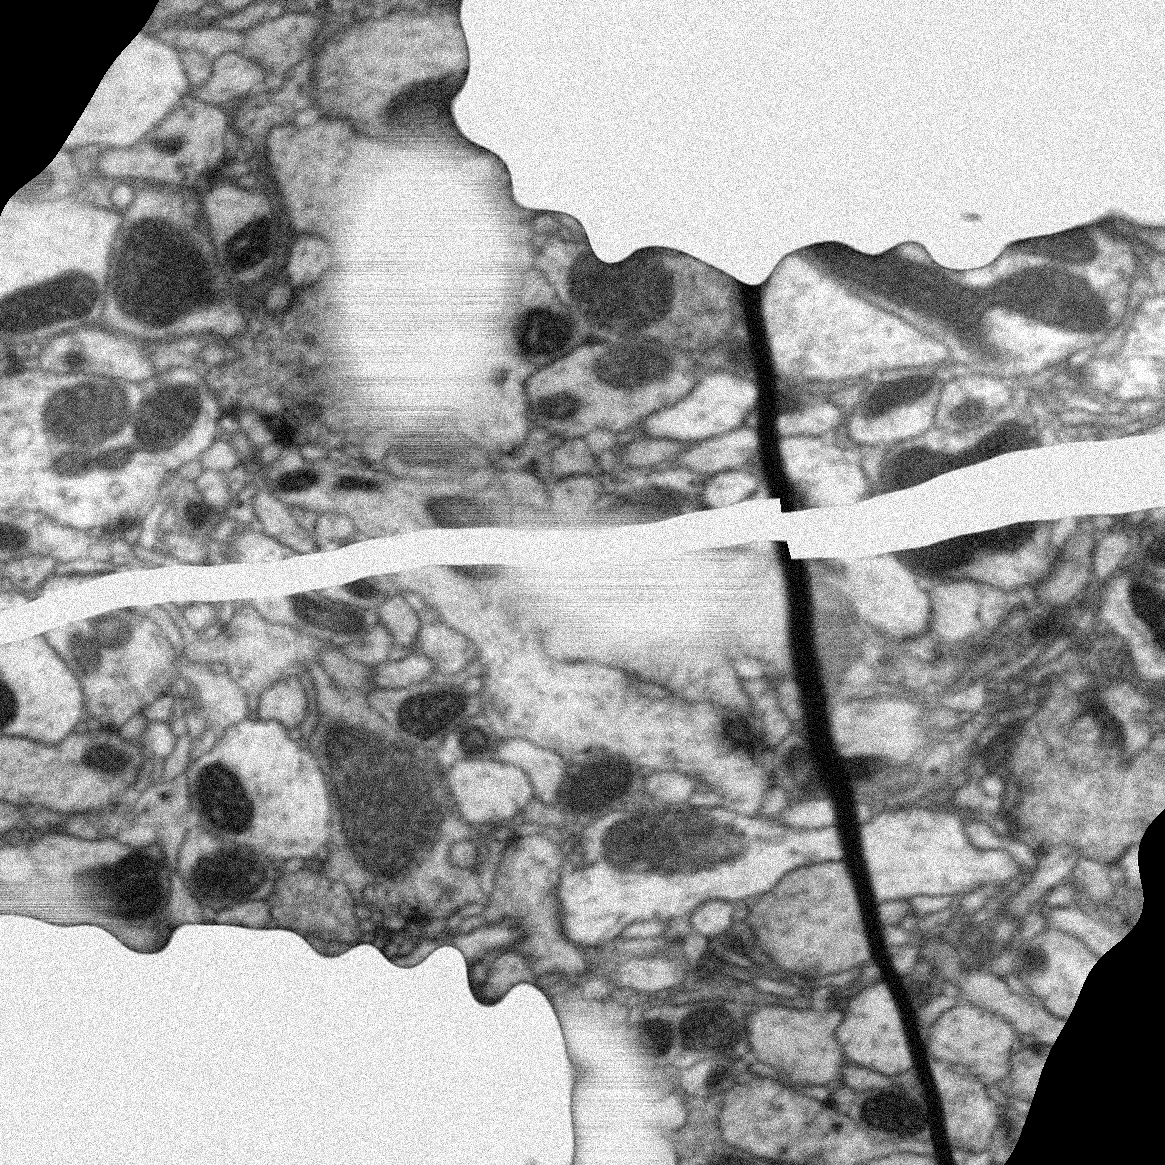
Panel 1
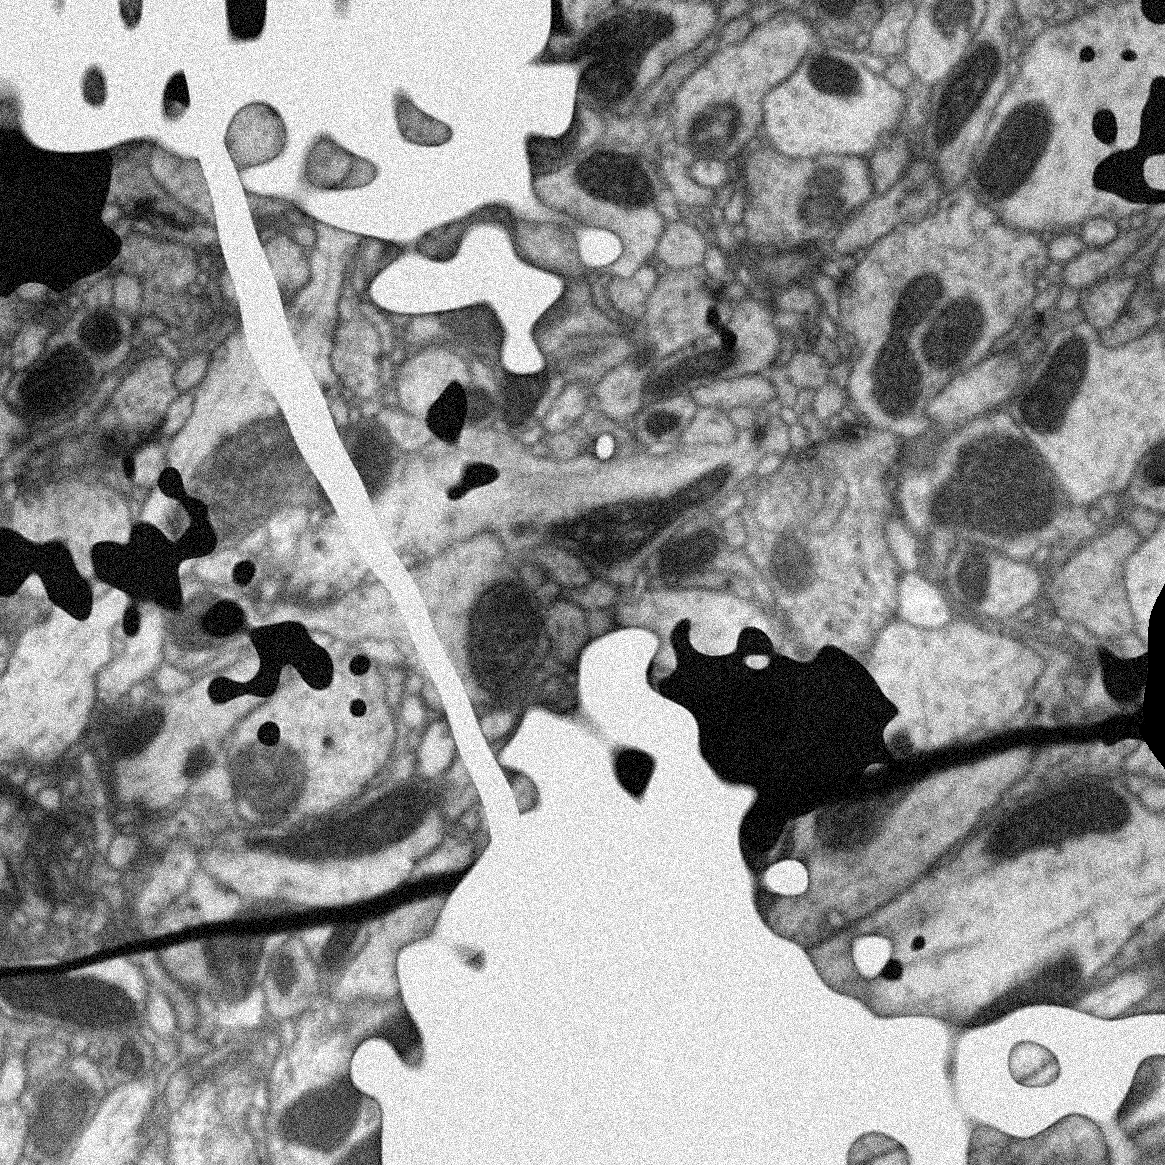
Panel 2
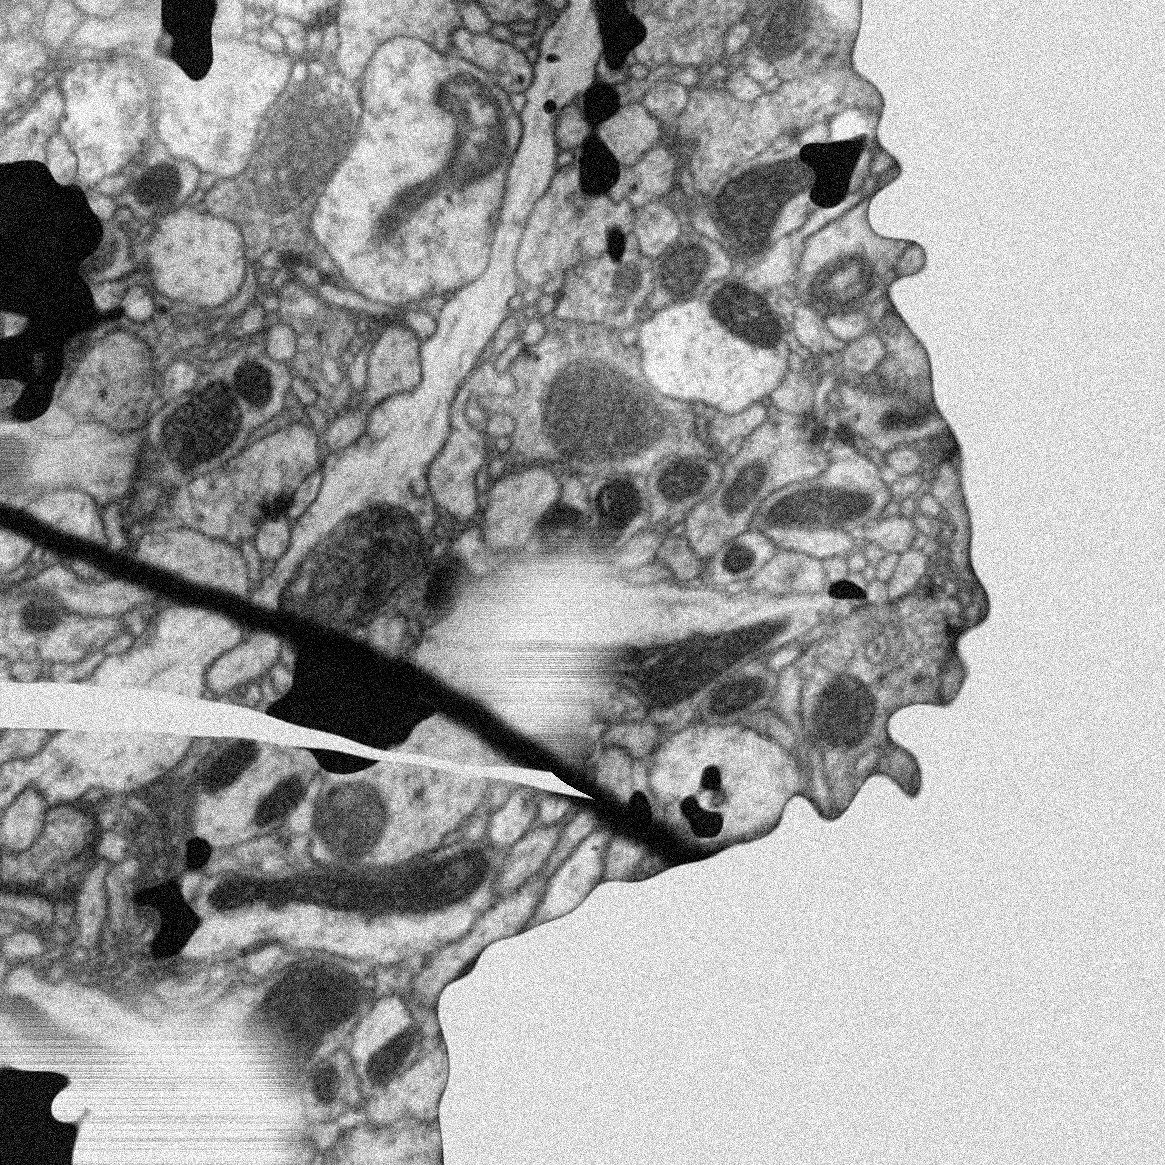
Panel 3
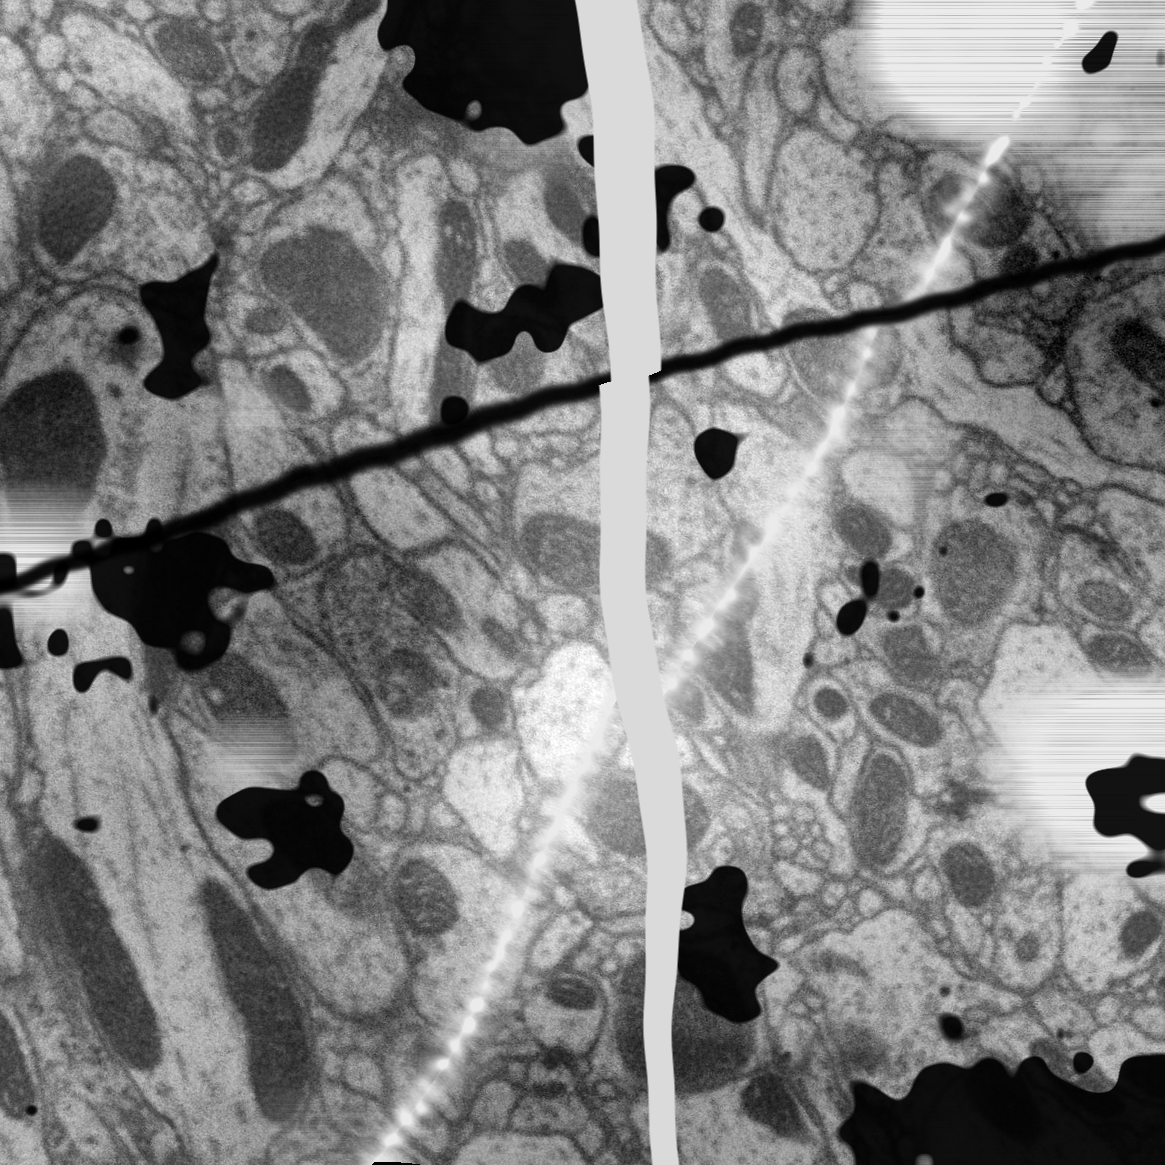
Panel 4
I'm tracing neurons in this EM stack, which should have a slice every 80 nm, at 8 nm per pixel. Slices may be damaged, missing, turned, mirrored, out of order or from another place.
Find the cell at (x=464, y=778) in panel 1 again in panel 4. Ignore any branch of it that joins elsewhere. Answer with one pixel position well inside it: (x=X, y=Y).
(x=884, y=484)

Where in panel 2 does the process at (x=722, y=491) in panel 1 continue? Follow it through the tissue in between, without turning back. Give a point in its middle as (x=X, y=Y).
(x=439, y=748)

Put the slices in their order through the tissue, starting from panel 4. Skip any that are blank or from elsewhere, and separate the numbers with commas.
4, 3, 2, 1

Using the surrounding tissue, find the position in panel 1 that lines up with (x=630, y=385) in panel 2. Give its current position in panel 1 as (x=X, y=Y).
(x=361, y=642)

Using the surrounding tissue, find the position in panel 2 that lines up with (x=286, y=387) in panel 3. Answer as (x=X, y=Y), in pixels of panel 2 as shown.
(x=136, y=328)

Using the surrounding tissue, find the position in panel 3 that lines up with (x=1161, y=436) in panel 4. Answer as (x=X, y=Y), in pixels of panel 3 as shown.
(x=464, y=204)

